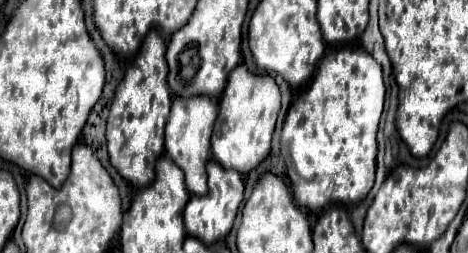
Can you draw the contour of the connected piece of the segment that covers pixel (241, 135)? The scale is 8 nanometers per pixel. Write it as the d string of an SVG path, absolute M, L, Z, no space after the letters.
M238 65L228 79L226 91L218 101L218 119L212 135L212 157L222 167L236 169L246 175L256 169L270 153L270 141L280 111L280 89L268 75L254 75Z

